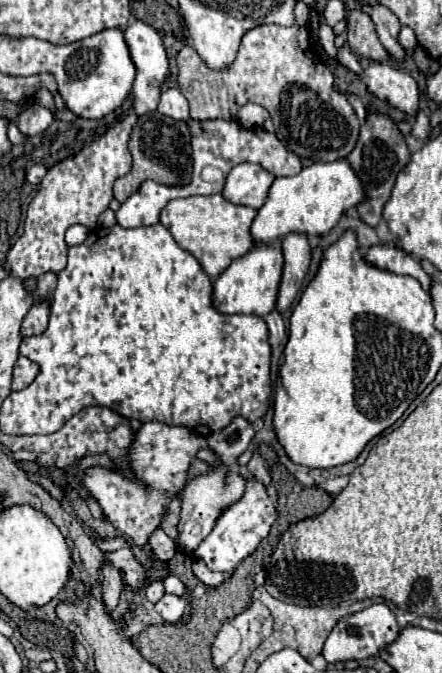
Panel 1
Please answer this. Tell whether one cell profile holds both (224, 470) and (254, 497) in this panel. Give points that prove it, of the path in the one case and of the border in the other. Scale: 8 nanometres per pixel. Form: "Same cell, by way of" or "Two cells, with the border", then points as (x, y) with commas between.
Two cells, with the border (195, 551), (213, 532), (219, 517), (222, 517), (223, 511), (230, 508), (231, 505), (234, 505), (243, 497), (247, 484), (246, 478)

